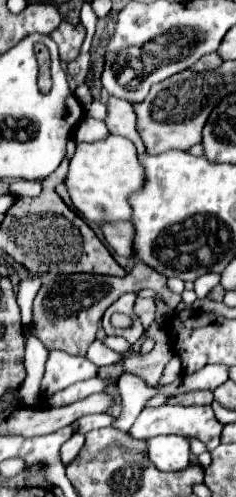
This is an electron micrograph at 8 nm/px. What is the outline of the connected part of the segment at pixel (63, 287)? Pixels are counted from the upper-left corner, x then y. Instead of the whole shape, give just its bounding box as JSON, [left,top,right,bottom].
[33,262,182,356]

